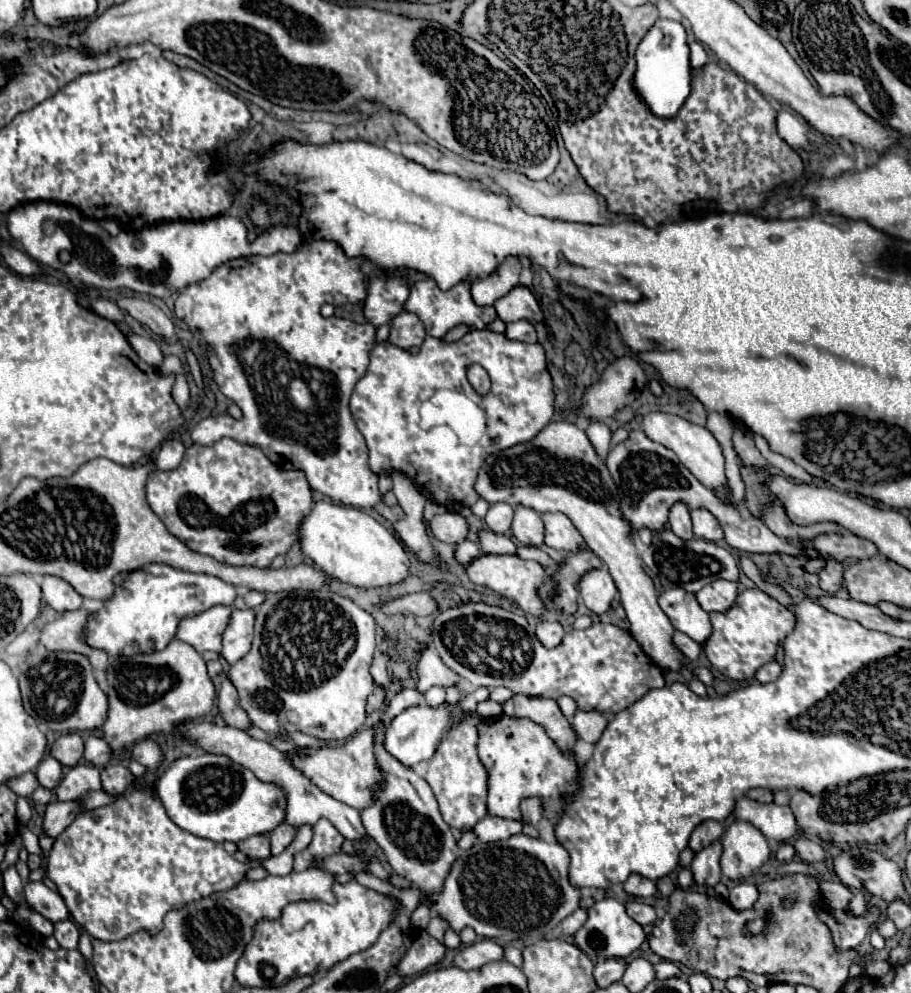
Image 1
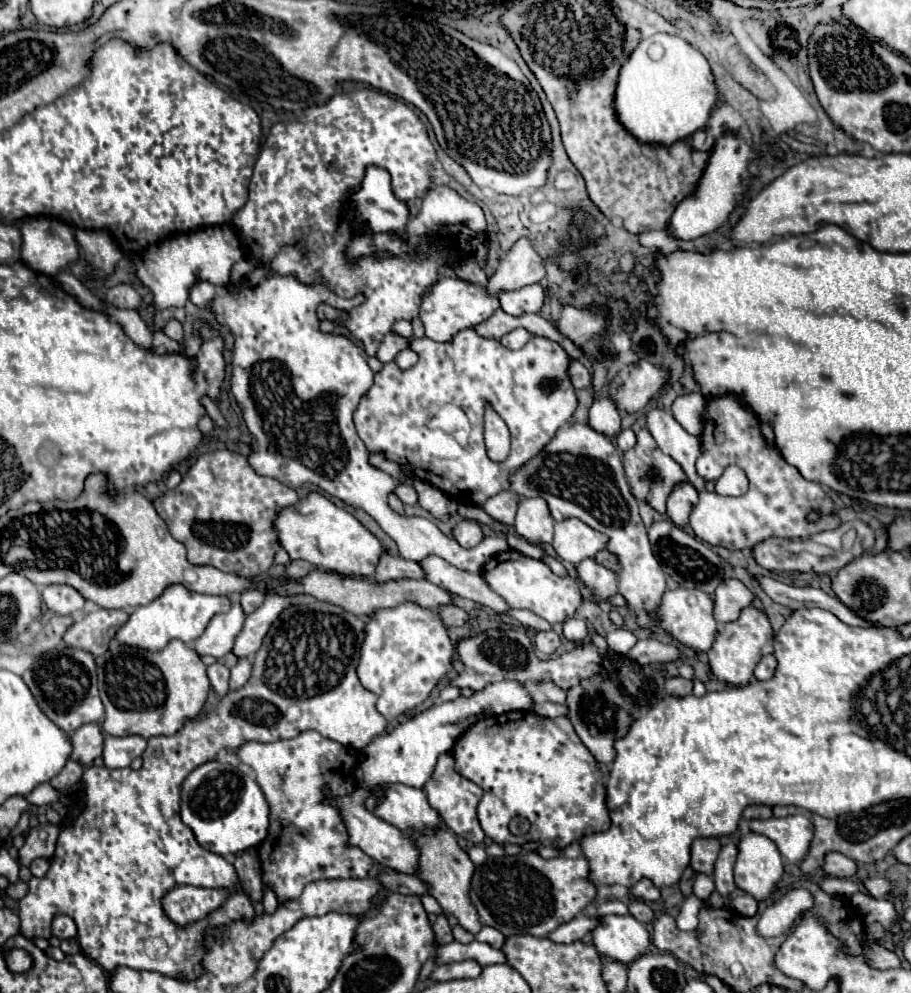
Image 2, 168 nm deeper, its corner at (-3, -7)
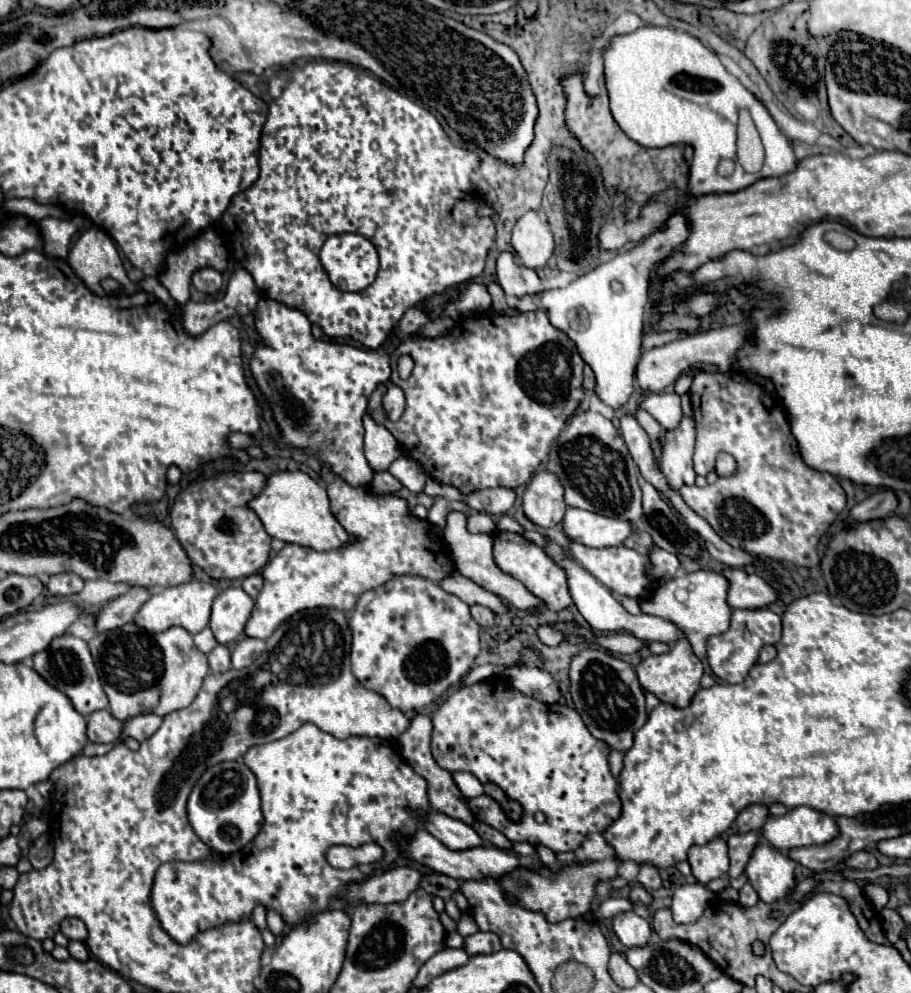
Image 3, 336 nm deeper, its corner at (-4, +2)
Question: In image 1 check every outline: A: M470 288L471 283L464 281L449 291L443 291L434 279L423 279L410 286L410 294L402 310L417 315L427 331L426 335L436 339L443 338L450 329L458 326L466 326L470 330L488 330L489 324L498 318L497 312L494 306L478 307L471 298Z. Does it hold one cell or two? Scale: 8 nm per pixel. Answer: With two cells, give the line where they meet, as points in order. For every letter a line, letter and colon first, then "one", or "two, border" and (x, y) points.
A: one

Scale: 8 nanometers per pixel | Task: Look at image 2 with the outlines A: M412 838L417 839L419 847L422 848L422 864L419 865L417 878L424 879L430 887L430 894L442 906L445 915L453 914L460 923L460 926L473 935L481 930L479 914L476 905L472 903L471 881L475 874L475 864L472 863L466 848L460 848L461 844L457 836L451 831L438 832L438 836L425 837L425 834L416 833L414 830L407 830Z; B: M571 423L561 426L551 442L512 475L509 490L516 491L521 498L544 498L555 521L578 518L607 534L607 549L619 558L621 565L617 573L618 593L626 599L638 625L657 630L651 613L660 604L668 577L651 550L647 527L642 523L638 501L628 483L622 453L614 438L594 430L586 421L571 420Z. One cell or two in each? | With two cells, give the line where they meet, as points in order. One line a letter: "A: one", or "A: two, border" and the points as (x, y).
A: one
B: one

